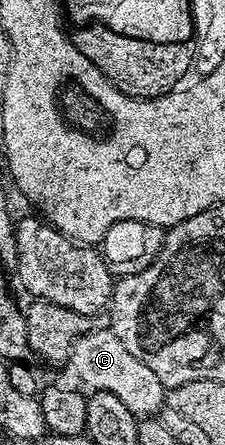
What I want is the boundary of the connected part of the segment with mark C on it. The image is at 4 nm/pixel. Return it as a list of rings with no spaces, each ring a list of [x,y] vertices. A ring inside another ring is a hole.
[[[97,328],[82,336],[77,342],[72,343],[70,355],[70,367],[88,385],[89,391],[101,390],[112,392],[130,408],[130,412],[137,416],[156,416],[166,405],[166,387],[138,360],[138,356],[132,355],[127,350],[126,344],[118,340],[118,336],[108,328]]]

